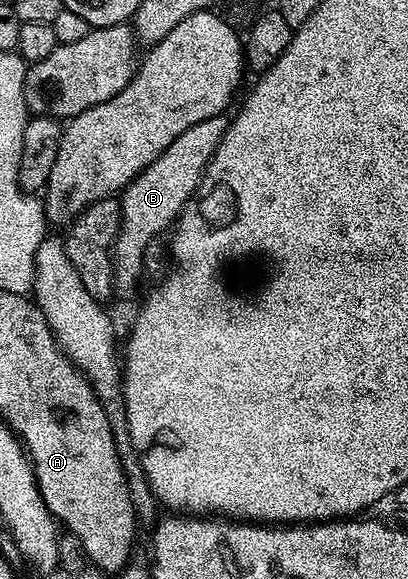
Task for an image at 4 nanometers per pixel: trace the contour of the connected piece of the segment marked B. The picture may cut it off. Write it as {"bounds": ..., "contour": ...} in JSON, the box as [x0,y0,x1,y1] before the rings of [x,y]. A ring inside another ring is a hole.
{"bounds":[113,115,227,300],"contour":[[[224,115],[207,118],[191,130],[183,130],[147,170],[143,170],[120,193],[121,229],[113,243],[113,290],[116,299],[125,300],[137,290],[141,280],[141,267],[145,264],[145,251],[153,244],[153,239],[161,231],[168,229],[181,215],[185,204],[199,186],[205,167],[211,162],[215,150],[225,133],[227,123]]]}

